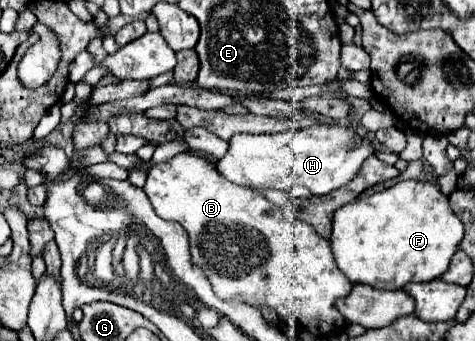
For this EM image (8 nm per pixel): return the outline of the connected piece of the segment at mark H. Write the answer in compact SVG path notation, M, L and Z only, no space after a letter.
M329 122L281 134L235 134L235 138L229 140L227 154L219 160L217 170L229 182L247 188L289 190L291 186L301 184L309 188L313 196L325 196L351 182L373 152L369 138L339 126L337 122Z

